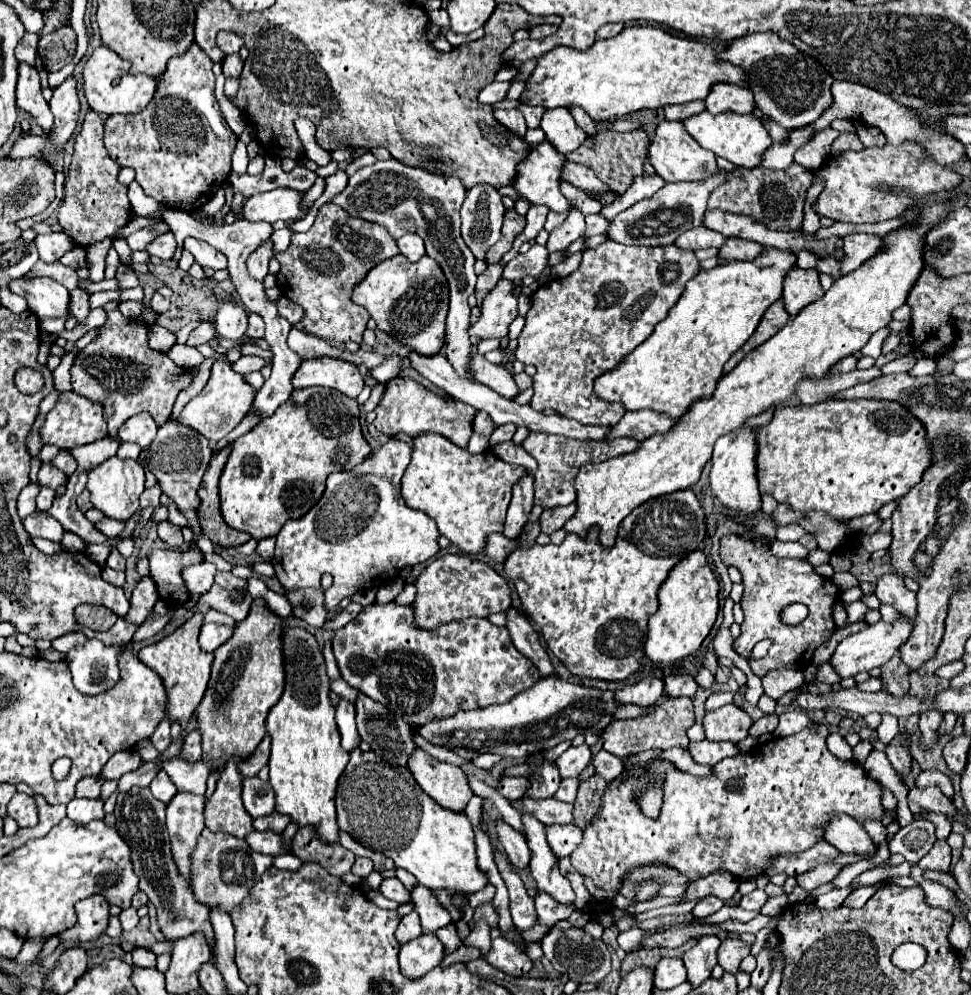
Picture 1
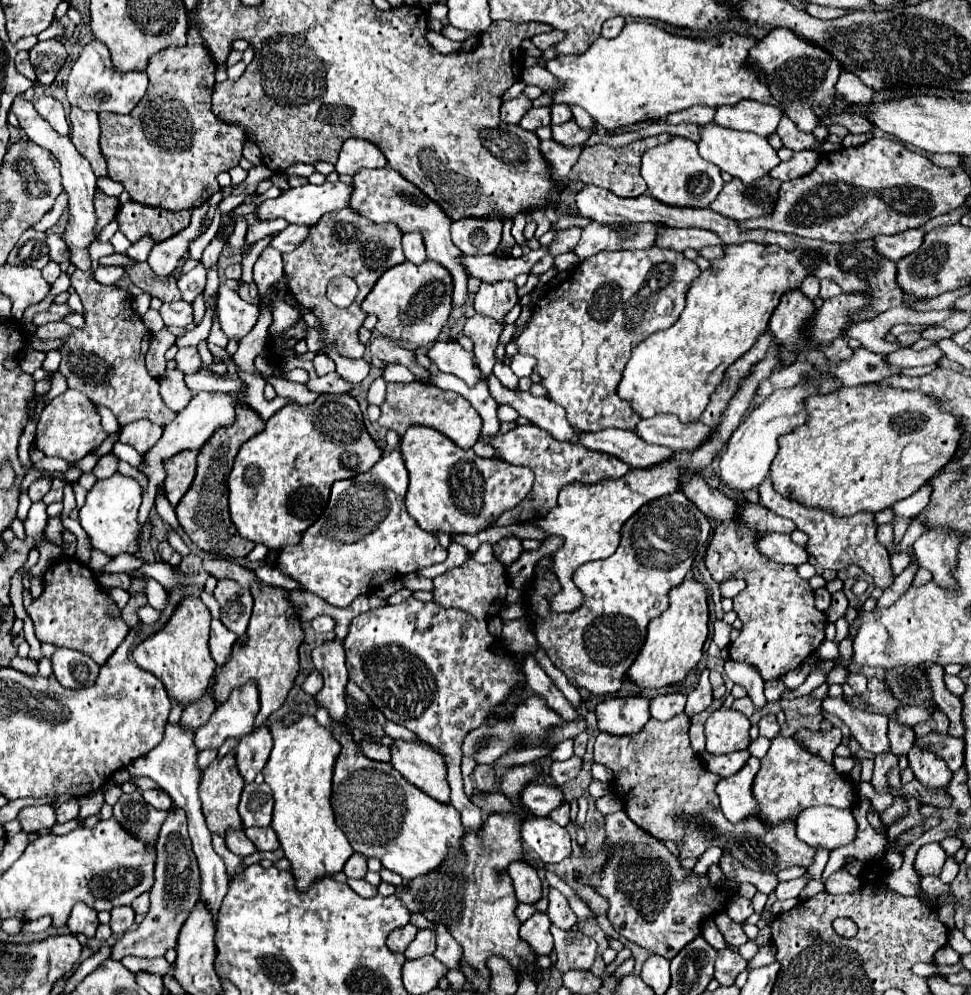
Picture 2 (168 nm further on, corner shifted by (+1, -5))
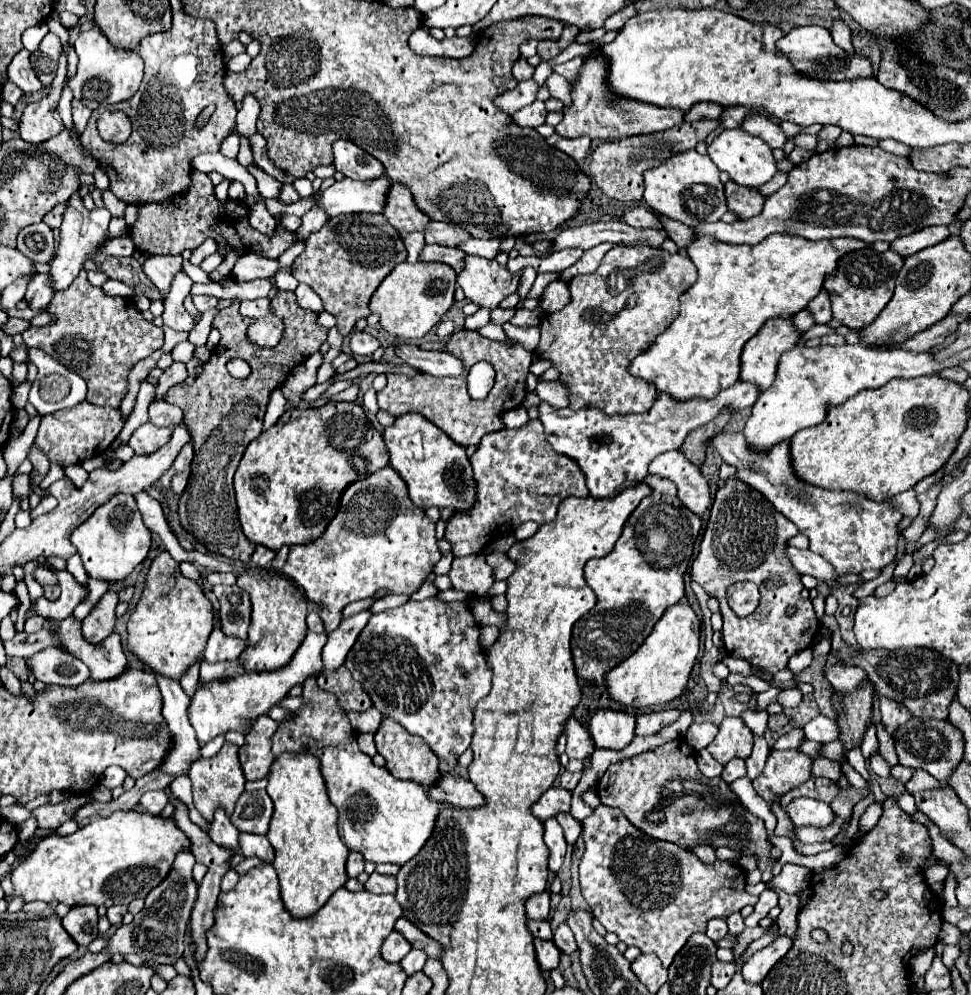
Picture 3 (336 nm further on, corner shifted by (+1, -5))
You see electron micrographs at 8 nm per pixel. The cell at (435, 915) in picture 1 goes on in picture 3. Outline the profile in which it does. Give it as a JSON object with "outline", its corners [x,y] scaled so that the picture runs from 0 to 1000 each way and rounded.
{"outline":[[[425,954],[425,956],[421,956],[421,958],[413,964],[413,972],[417,974],[419,980],[425,980],[425,978],[429,978],[429,976],[436,974],[438,966],[440,966],[440,960],[438,960],[436,956]]]}

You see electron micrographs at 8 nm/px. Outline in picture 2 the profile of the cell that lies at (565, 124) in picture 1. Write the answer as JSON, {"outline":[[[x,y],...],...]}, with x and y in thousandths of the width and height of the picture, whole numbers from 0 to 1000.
{"outline":[[[584,122],[584,124],[578,124],[578,126],[567,126],[567,132],[570,132],[570,140],[574,144],[578,144],[580,148],[596,148],[609,138],[609,134],[598,130],[592,122]]]}

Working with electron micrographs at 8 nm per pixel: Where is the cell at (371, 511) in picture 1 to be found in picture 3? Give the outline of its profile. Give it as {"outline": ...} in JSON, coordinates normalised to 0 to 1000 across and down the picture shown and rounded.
{"outline":[[[394,469],[355,491],[349,516],[335,538],[318,548],[302,548],[289,574],[312,590],[320,606],[331,610],[329,620],[339,636],[347,632],[353,610],[364,604],[432,594],[452,562],[448,526],[438,514],[425,510],[419,487],[409,473]]]}

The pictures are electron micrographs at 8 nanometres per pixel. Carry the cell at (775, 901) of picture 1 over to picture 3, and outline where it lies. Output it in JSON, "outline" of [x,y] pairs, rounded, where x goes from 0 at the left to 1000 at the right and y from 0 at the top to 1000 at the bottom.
{"outline":[[[617,809],[600,827],[602,855],[596,867],[598,897],[607,908],[611,922],[644,950],[654,950],[660,956],[673,956],[683,972],[689,972],[693,962],[701,956],[714,938],[724,938],[728,926],[734,922],[751,922],[767,910],[778,910],[780,902],[767,895],[767,873],[738,863],[734,869],[722,867],[712,855],[705,855],[689,845],[679,845],[656,835],[637,813]]]}

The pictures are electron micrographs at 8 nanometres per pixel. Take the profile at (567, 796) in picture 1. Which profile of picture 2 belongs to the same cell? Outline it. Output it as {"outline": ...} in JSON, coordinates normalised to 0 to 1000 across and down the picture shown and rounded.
{"outline":[[[582,805],[582,807],[578,807],[578,811],[574,811],[574,813],[570,813],[567,815],[567,819],[565,819],[570,825],[574,825],[576,829],[584,829],[586,827],[586,807]]]}

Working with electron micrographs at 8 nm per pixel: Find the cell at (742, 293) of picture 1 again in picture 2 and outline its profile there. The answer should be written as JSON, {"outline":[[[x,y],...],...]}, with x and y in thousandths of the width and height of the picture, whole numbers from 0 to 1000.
{"outline":[[[769,242],[763,246],[747,248],[747,258],[734,262],[732,270],[724,272],[712,284],[708,292],[708,309],[703,311],[697,325],[685,333],[668,337],[652,351],[650,361],[642,373],[642,381],[635,389],[635,397],[648,403],[652,413],[662,421],[677,415],[693,415],[703,425],[718,423],[730,405],[730,397],[745,383],[747,371],[775,349],[778,341],[790,331],[794,315],[800,309],[804,296],[811,290],[821,290],[833,274],[835,270],[823,264],[821,254],[813,254],[802,246],[790,248]]]}

